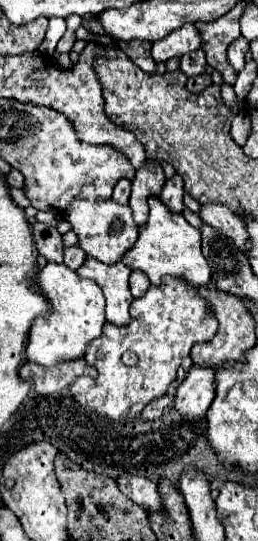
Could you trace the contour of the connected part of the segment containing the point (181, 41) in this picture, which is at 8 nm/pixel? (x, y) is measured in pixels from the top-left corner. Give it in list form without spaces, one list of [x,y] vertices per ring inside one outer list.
[[[188,23],[180,29],[174,29],[170,35],[166,35],[160,41],[154,41],[152,57],[156,63],[166,63],[170,57],[182,57],[184,53],[196,51],[200,47],[200,33],[198,29]]]

